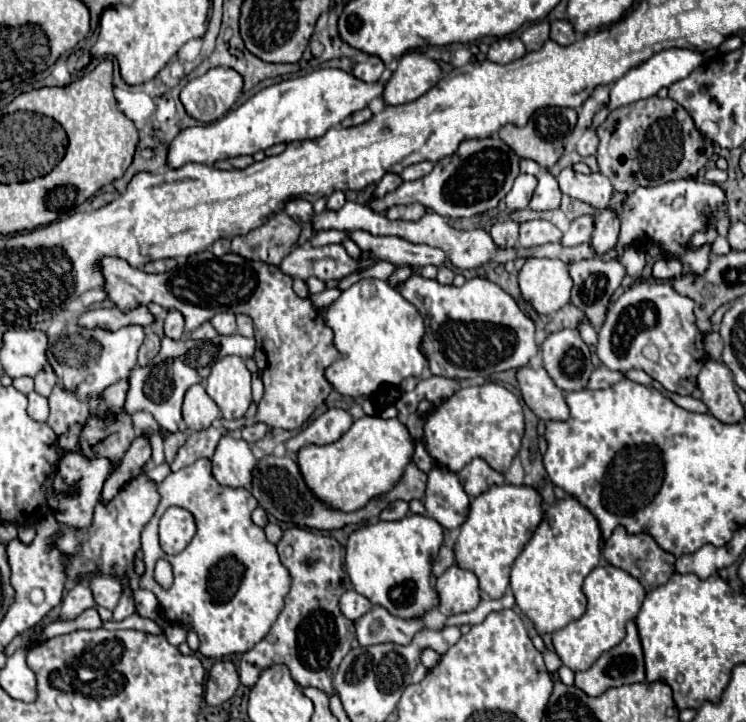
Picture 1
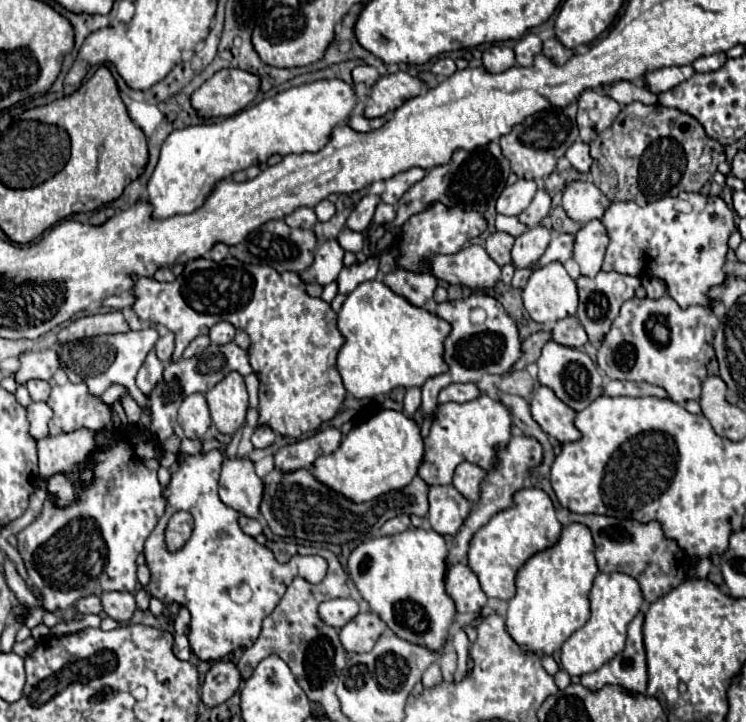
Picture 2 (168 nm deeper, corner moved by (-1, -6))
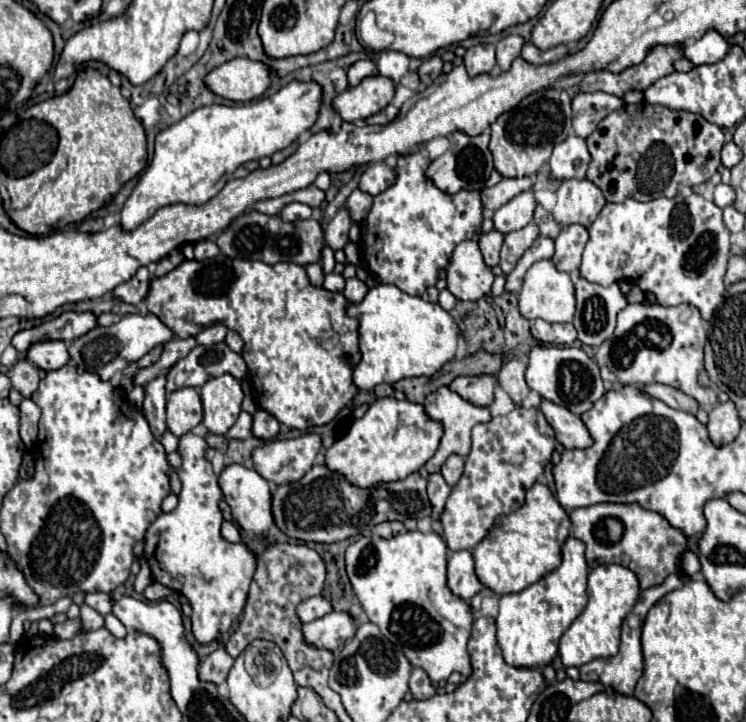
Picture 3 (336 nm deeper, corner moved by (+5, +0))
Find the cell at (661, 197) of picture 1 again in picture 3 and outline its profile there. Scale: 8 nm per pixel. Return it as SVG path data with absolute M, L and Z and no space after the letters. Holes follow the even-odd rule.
M689 194L687 198L657 198L649 202L637 202L633 198L621 204L607 202L597 220L589 228L591 238L583 252L583 264L579 268L581 276L601 286L609 286L617 280L629 278L635 284L639 284L643 292L653 292L657 296L657 304L693 304L701 310L701 316L709 320L713 310L723 300L723 276L729 258L729 230L725 228L721 212L723 210L719 206L715 206L699 194Z

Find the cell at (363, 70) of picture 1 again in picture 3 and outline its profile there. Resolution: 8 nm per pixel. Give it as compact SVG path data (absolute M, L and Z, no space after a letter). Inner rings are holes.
M357 60L357 64L351 64L351 68L347 72L347 78L349 78L351 86L357 86L363 78L375 76L375 74L379 74L375 62L371 62L371 60Z

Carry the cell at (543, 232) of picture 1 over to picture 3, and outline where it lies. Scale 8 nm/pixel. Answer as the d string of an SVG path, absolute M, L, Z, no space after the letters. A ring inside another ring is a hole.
M529 222L525 228L509 232L505 236L505 242L501 248L501 264L499 264L505 274L509 274L515 268L517 260L529 250L529 246L535 242L537 236L539 236L539 228L535 222Z

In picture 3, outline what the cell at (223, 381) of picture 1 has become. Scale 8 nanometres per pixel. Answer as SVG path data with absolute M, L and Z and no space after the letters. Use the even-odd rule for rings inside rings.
M229 374L211 378L199 394L203 402L203 424L213 434L225 434L241 412L243 390L239 380Z

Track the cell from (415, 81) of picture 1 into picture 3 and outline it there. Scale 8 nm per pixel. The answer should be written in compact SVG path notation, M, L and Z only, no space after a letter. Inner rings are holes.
M369 76L357 88L341 92L333 100L333 108L345 122L365 120L393 102L395 88L395 82L387 76Z

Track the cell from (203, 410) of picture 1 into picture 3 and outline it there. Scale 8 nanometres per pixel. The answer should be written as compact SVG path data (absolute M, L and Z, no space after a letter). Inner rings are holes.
M179 388L167 402L167 428L175 436L191 432L203 420L203 406L195 388Z

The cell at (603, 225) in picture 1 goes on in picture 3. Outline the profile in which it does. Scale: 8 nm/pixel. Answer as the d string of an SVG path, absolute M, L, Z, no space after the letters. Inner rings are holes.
M583 224L565 226L561 234L555 238L555 254L553 254L555 266L563 272L579 270L581 254L587 242L589 242L589 230Z

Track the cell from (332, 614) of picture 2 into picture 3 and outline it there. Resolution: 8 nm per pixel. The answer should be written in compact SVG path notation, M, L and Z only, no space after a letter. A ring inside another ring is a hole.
M313 596L297 606L297 616L301 618L301 622L313 622L329 612L333 612L333 604L325 596Z

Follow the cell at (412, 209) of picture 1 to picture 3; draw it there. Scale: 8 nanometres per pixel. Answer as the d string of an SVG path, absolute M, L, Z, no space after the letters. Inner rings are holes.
M355 190L349 198L347 198L347 208L351 210L351 218L355 222L361 222L365 220L365 216L369 214L369 208L373 206L373 196L361 192L361 190Z

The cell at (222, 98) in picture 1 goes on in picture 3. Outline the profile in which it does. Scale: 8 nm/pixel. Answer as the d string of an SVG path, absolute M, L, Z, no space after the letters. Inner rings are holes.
M233 58L205 76L207 88L227 100L247 102L259 98L271 80L271 72L265 64L249 58Z

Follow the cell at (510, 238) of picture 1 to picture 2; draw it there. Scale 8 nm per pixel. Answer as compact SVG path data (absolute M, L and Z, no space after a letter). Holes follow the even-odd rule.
M493 232L487 236L487 254L499 264L505 266L511 262L511 246L513 246L513 236L507 232Z

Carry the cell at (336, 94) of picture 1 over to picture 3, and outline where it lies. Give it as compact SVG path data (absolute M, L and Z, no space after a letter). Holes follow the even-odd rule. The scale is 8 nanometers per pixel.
M289 82L279 92L267 98L253 100L249 104L237 104L237 106L223 106L223 104L211 104L201 106L187 114L177 124L165 128L155 138L155 154L153 162L145 170L145 174L139 178L135 190L131 192L129 200L125 202L121 210L121 226L125 230L133 230L139 224L143 224L147 218L151 218L159 208L169 204L193 204L201 206L207 200L211 200L231 178L231 174L249 160L259 160L263 156L271 156L277 150L287 148L289 144L297 142L303 132L307 132L317 122L317 112L321 110L321 86L311 82Z

